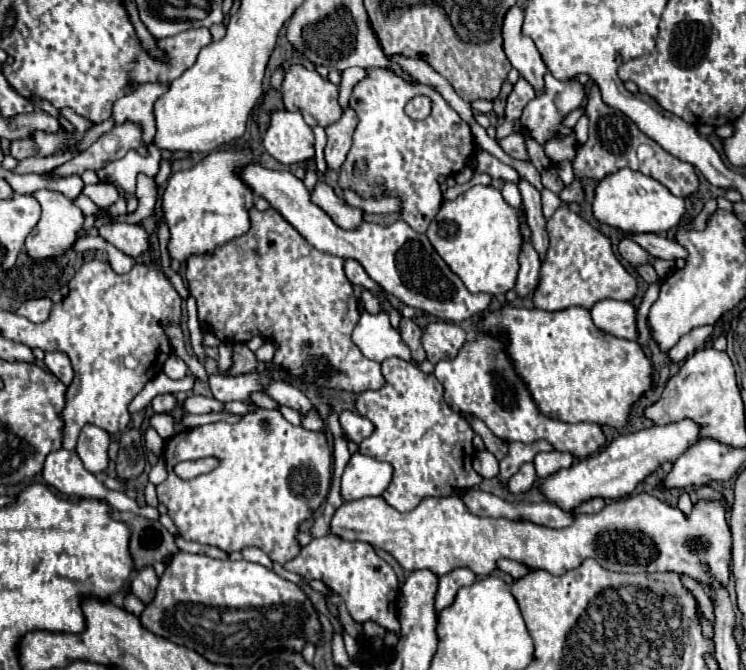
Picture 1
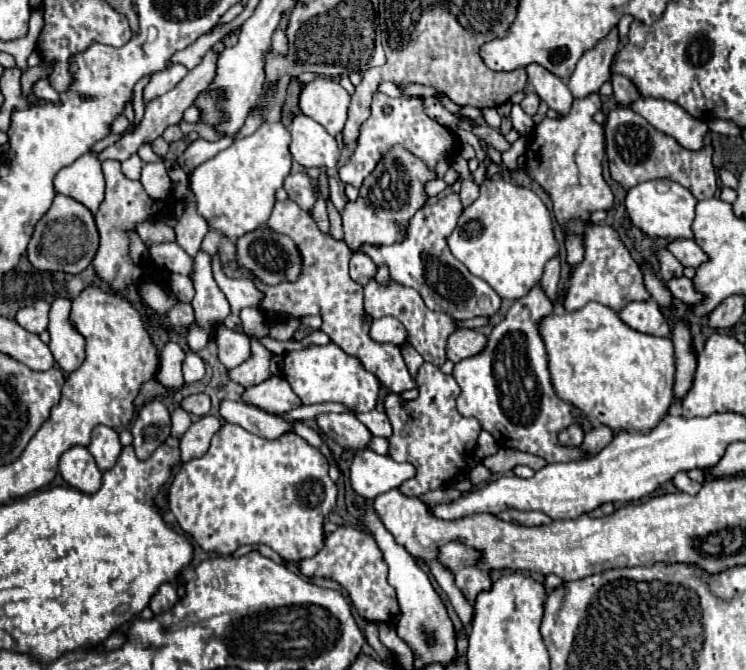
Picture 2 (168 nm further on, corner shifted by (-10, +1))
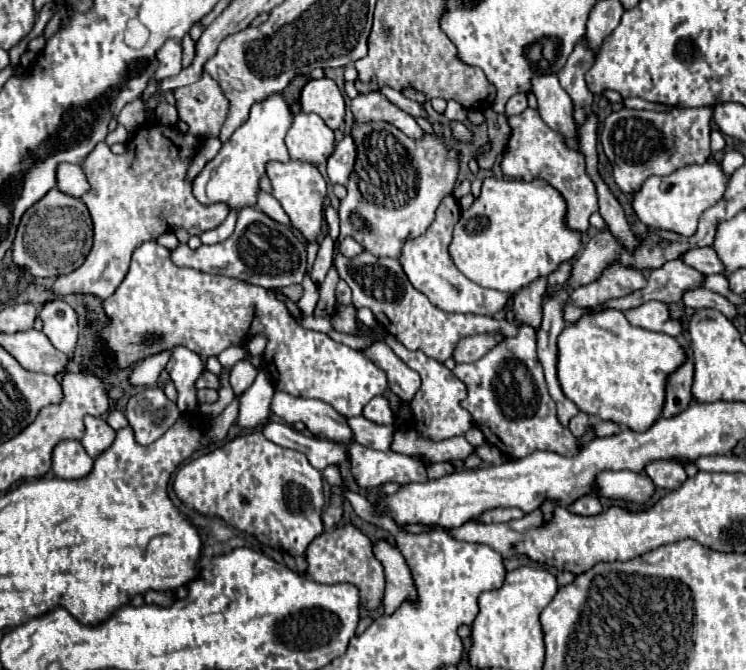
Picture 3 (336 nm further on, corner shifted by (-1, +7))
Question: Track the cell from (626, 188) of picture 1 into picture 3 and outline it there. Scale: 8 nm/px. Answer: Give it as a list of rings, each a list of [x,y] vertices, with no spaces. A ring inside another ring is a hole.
[[[703,163],[703,165],[689,165],[683,169],[677,169],[671,175],[665,177],[649,177],[645,179],[643,187],[633,193],[631,207],[639,221],[643,221],[651,229],[665,229],[673,231],[685,237],[691,237],[697,231],[699,217],[705,209],[713,207],[725,193],[727,179],[723,175],[723,169],[715,163]]]

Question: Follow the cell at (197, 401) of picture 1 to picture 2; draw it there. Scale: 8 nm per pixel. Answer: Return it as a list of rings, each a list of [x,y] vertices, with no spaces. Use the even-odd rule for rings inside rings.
[[[222,401],[220,413],[226,421],[236,423],[236,425],[244,427],[246,431],[250,431],[258,437],[264,437],[264,439],[278,439],[294,429],[292,423],[284,421],[282,417],[270,415],[270,413],[256,409],[256,407],[250,407],[246,403]]]

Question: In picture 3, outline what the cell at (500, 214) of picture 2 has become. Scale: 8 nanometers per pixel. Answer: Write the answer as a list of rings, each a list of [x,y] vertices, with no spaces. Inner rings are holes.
[[[485,177],[481,195],[473,201],[473,205],[461,213],[453,241],[449,245],[449,255],[457,269],[479,283],[481,287],[497,289],[513,295],[521,287],[529,285],[537,277],[547,277],[551,271],[559,267],[559,263],[577,255],[581,247],[581,233],[573,233],[565,227],[565,201],[563,197],[543,181],[517,181],[517,179],[497,179]]]

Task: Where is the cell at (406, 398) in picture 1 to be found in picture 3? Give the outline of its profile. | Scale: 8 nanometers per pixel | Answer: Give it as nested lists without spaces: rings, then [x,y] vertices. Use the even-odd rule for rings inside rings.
[[[385,335],[385,343],[393,349],[393,353],[413,371],[417,371],[421,375],[421,389],[415,393],[415,397],[411,399],[411,409],[413,409],[413,417],[415,417],[415,425],[413,429],[431,439],[431,441],[441,441],[441,439],[449,439],[449,437],[457,437],[457,435],[465,435],[471,427],[473,427],[473,419],[469,415],[467,409],[461,407],[461,399],[465,399],[467,391],[465,385],[439,361],[429,359],[423,351],[409,351],[405,349],[393,335]]]

